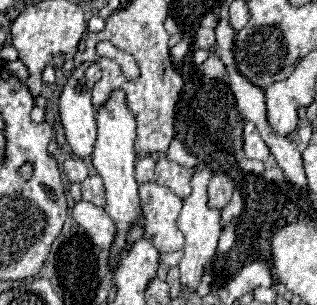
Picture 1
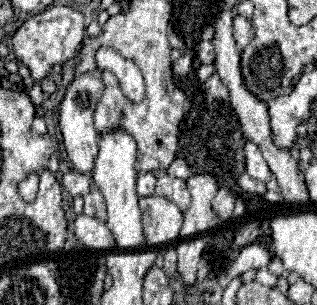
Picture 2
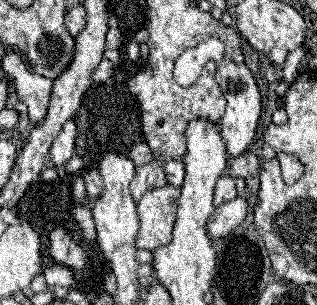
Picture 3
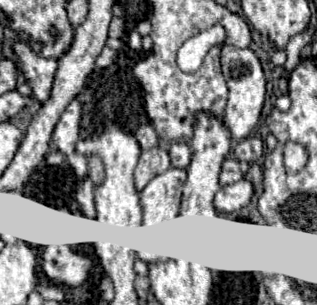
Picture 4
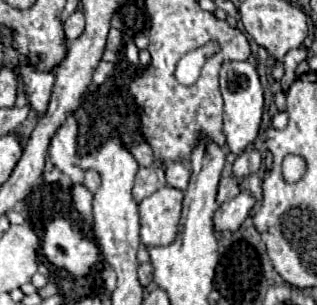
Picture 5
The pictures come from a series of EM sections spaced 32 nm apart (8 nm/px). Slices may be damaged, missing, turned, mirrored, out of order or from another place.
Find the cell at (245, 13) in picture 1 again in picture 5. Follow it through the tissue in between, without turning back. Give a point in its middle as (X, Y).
(74, 29)

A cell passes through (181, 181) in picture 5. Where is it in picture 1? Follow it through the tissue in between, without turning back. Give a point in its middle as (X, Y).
(143, 167)

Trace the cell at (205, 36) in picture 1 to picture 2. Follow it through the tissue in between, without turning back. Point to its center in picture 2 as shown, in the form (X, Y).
(204, 52)

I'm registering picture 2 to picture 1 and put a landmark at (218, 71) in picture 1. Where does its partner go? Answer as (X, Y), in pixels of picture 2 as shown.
(221, 90)

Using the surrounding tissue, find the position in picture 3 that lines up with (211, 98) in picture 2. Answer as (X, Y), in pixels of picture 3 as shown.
(108, 78)

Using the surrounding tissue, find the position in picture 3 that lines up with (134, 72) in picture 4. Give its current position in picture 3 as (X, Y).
(130, 88)

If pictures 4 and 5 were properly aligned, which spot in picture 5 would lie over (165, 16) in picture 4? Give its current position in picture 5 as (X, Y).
(163, 27)

